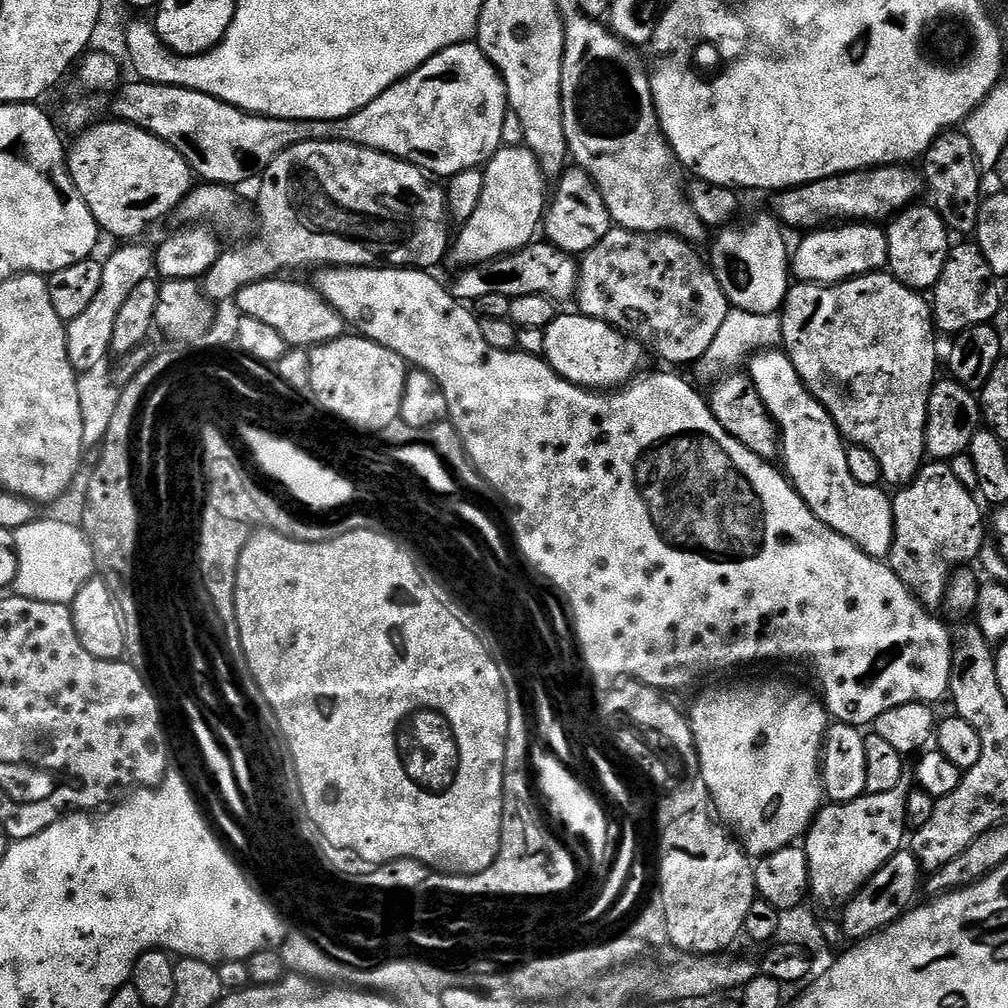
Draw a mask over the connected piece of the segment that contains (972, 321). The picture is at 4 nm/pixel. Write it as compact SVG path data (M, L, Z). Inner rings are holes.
M974 242L953 245L949 249L946 266L932 289L934 296L930 298L935 329L939 333L955 336L972 326L991 323L1000 308L1000 298L994 283L989 263Z

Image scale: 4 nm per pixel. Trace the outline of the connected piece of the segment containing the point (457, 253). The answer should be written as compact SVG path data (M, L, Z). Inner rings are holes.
M501 146L482 171L482 190L475 197L470 218L459 225L460 233L455 233L450 244L450 260L456 266L481 264L533 243L546 211L546 177L529 148Z

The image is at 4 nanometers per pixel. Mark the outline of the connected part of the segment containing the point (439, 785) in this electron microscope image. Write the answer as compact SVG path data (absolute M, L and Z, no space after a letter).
M417 710L411 715L409 715L408 719L404 721L403 724L400 726L400 731L396 733L396 748L400 751L400 761L404 763L404 770L405 774L408 776L409 779L414 781L419 788L423 788L426 792L438 792L442 793L445 792L446 789L451 788L453 782L456 780L456 773L458 771L458 765L461 763L462 755L460 756L460 748L456 745L456 736L457 733L454 731L452 733L452 728L448 725L449 717L445 715L443 711L440 710Z

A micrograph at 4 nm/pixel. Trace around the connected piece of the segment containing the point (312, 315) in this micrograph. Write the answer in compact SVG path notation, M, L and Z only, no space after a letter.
M269 278L250 282L238 290L234 307L240 316L256 318L263 325L270 326L281 335L293 349L308 350L317 344L325 344L345 335L346 325L337 312L321 298L315 287L295 284L292 280Z

